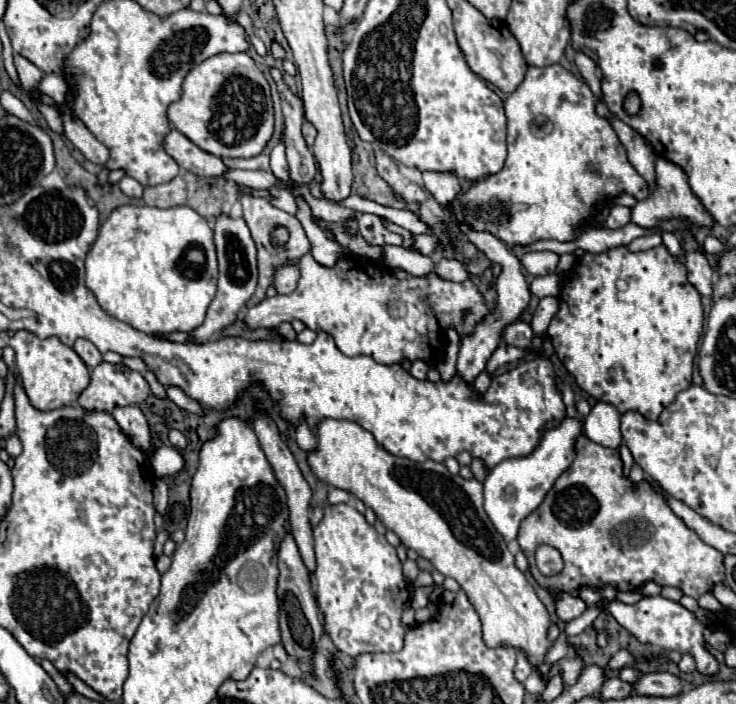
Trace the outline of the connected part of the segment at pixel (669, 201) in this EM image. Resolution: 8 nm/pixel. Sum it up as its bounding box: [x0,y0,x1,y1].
[632,158,714,228]

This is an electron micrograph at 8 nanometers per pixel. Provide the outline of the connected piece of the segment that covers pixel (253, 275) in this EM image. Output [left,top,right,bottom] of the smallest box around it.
[192,216,258,342]

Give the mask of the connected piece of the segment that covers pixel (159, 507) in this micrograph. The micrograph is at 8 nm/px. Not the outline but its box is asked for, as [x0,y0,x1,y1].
[153,479,169,516]

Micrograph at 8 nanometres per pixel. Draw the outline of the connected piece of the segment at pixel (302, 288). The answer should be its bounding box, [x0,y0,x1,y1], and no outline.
[244,252,490,366]

